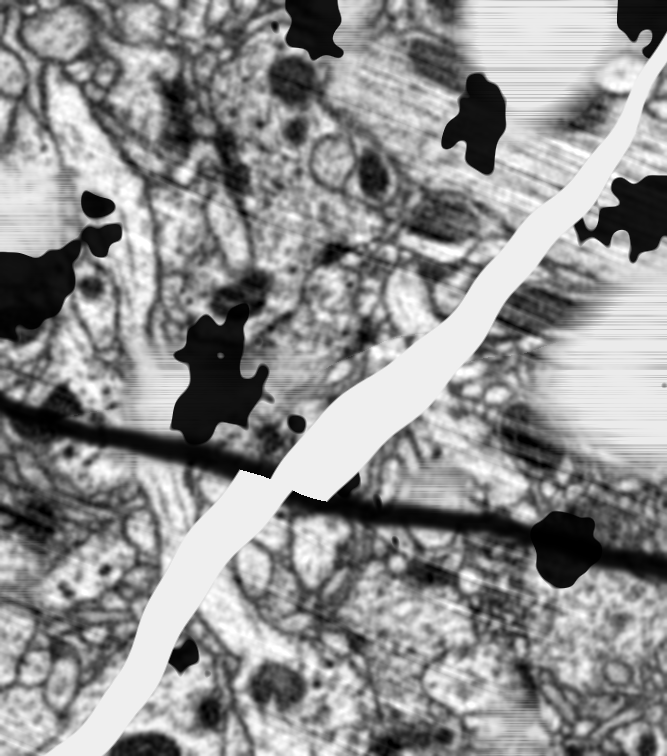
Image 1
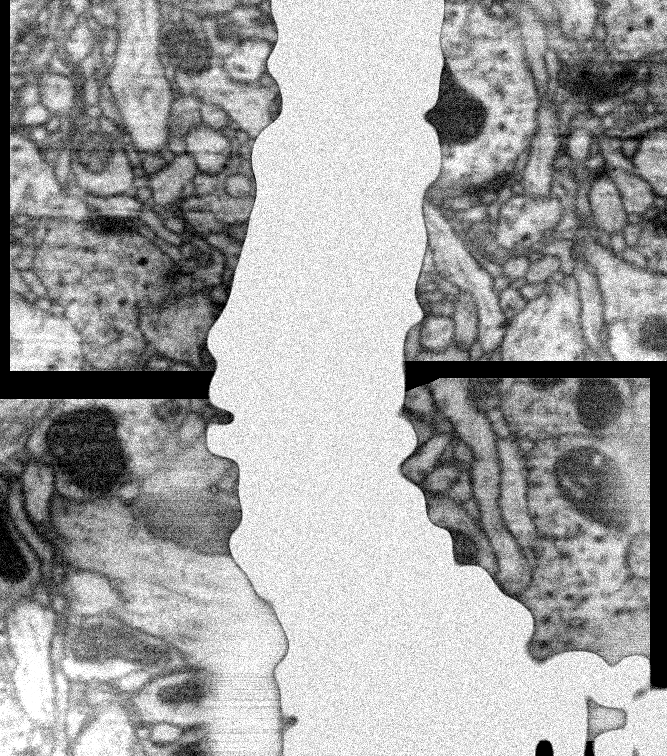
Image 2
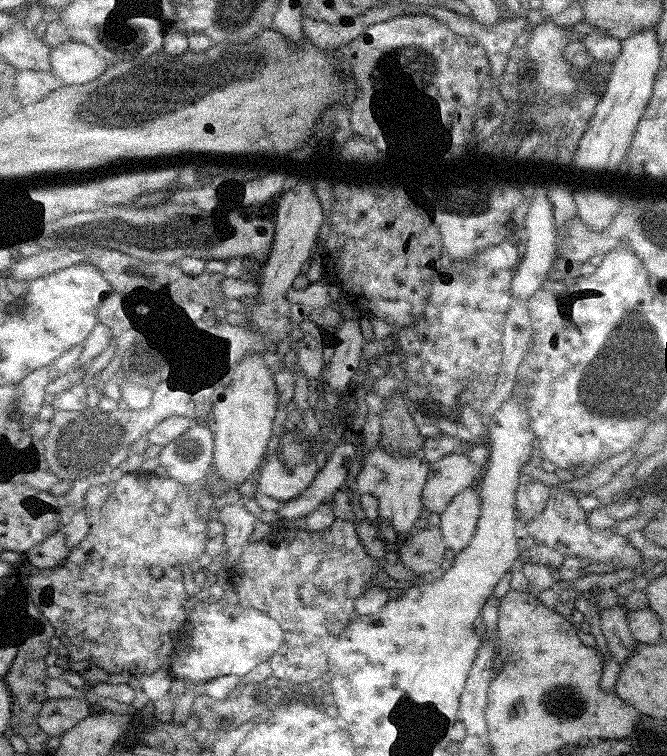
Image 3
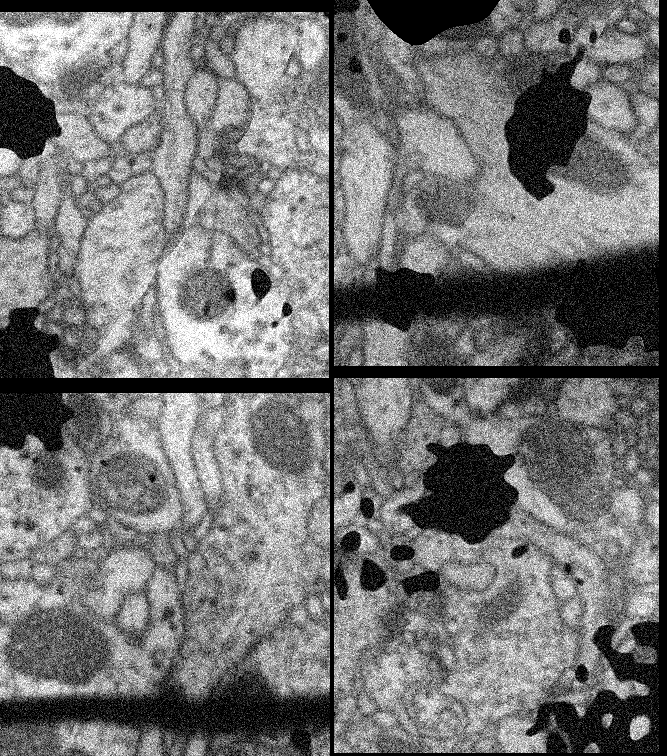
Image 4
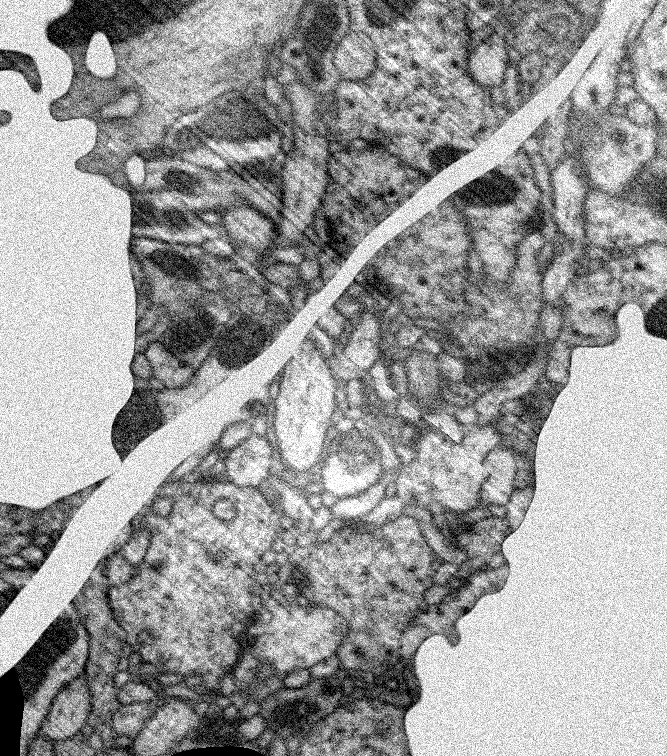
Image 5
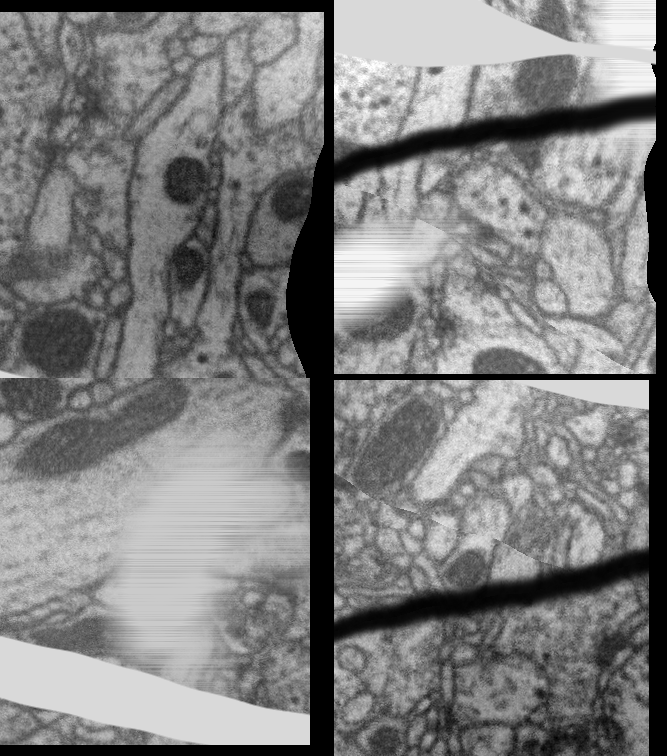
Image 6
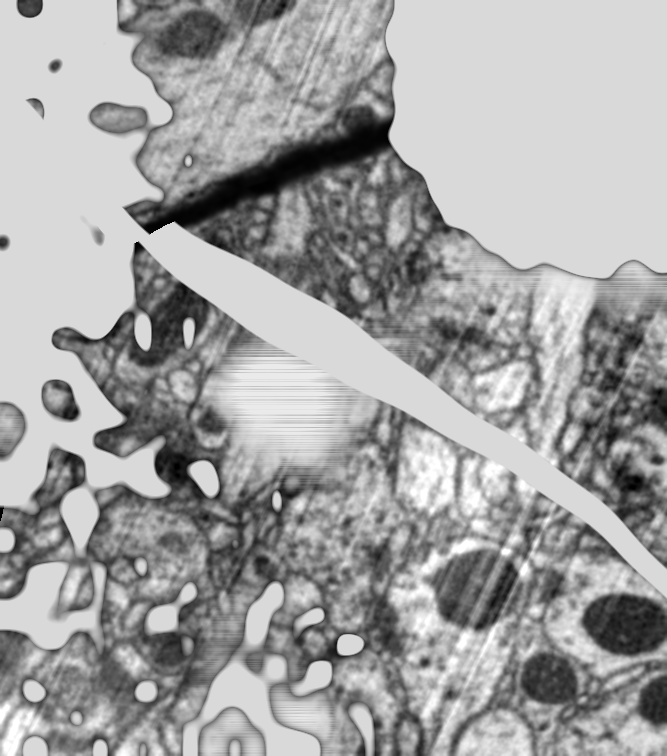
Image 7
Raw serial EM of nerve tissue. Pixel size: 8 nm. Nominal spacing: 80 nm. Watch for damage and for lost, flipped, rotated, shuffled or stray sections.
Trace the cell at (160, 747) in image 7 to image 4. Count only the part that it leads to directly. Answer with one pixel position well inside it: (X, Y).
(519, 737)

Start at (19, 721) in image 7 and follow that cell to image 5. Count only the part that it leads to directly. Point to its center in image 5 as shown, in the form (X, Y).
(71, 712)

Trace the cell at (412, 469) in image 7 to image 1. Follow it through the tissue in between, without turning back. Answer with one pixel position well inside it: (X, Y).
(317, 539)

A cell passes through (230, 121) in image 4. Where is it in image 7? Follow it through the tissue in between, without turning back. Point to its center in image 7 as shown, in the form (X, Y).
(502, 389)

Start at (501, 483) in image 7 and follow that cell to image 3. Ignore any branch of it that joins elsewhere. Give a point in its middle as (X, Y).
(458, 524)

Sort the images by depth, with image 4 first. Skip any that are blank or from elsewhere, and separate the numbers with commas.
4, 2, 5, 3, 1, 6, 7

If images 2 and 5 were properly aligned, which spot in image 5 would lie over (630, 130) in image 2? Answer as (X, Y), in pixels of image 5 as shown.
(462, 396)

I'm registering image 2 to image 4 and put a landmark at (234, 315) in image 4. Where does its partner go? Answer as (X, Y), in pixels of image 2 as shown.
(20, 359)

